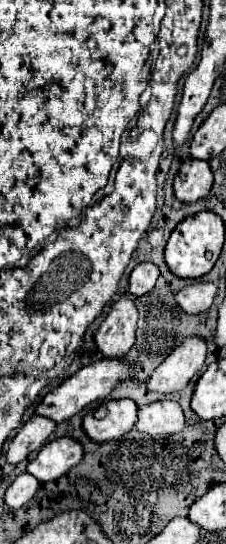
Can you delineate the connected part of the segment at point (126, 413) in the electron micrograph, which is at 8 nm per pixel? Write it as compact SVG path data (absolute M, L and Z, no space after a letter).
M109 400L105 406L109 414L103 420L95 420L91 414L83 418L83 432L93 442L117 440L137 422L137 404L133 400Z

